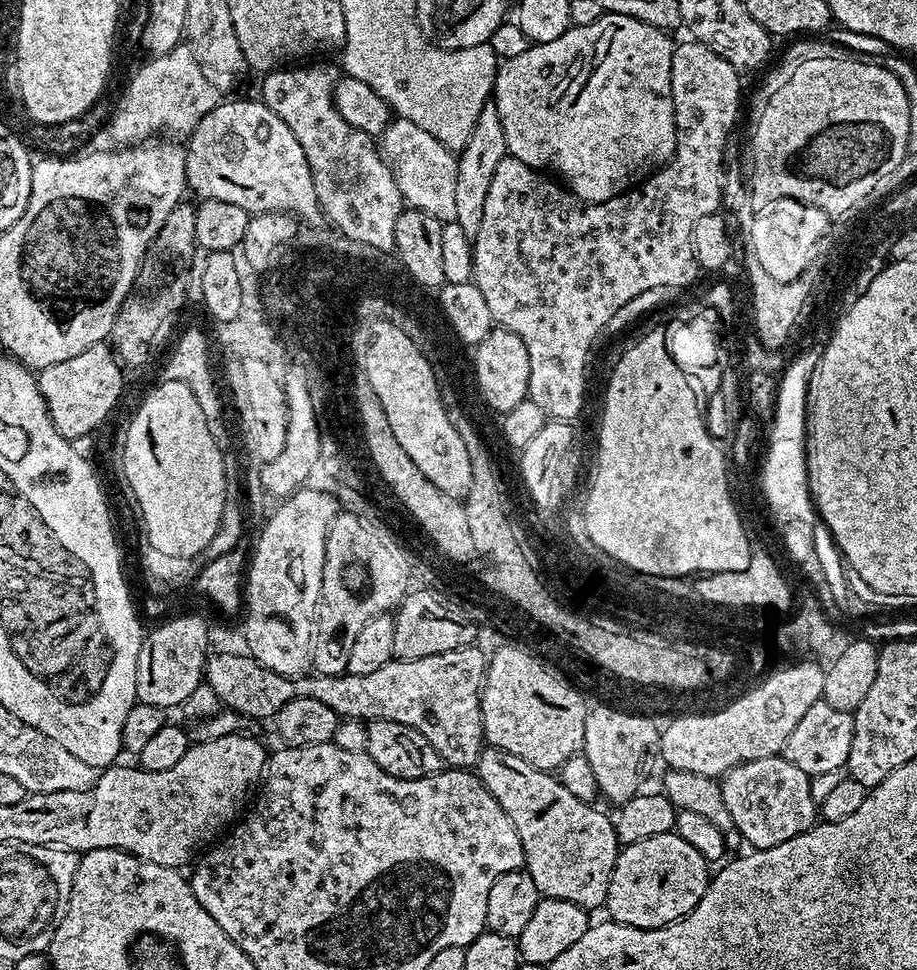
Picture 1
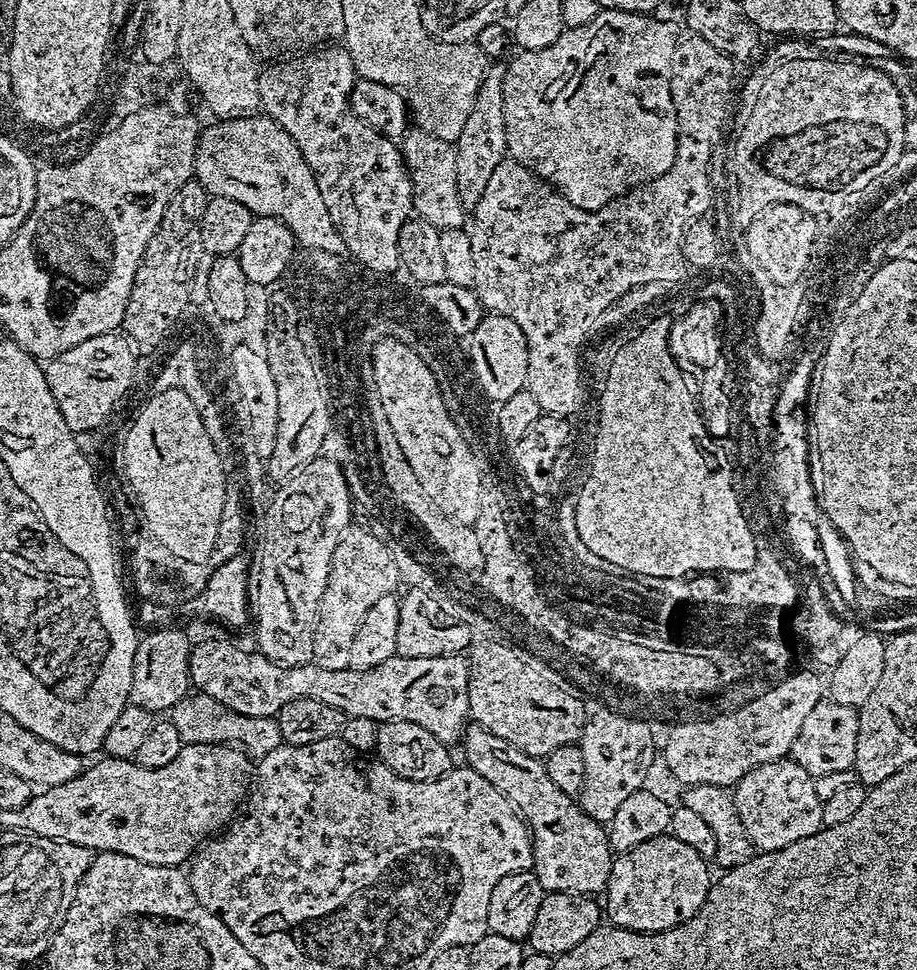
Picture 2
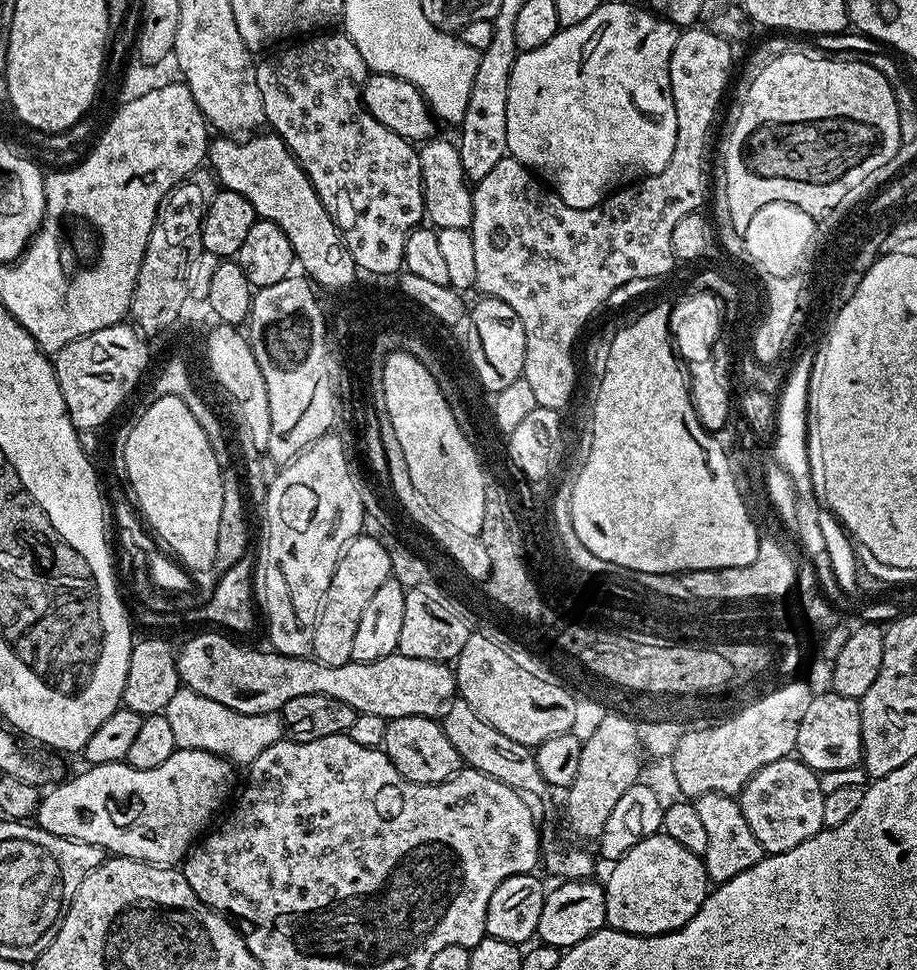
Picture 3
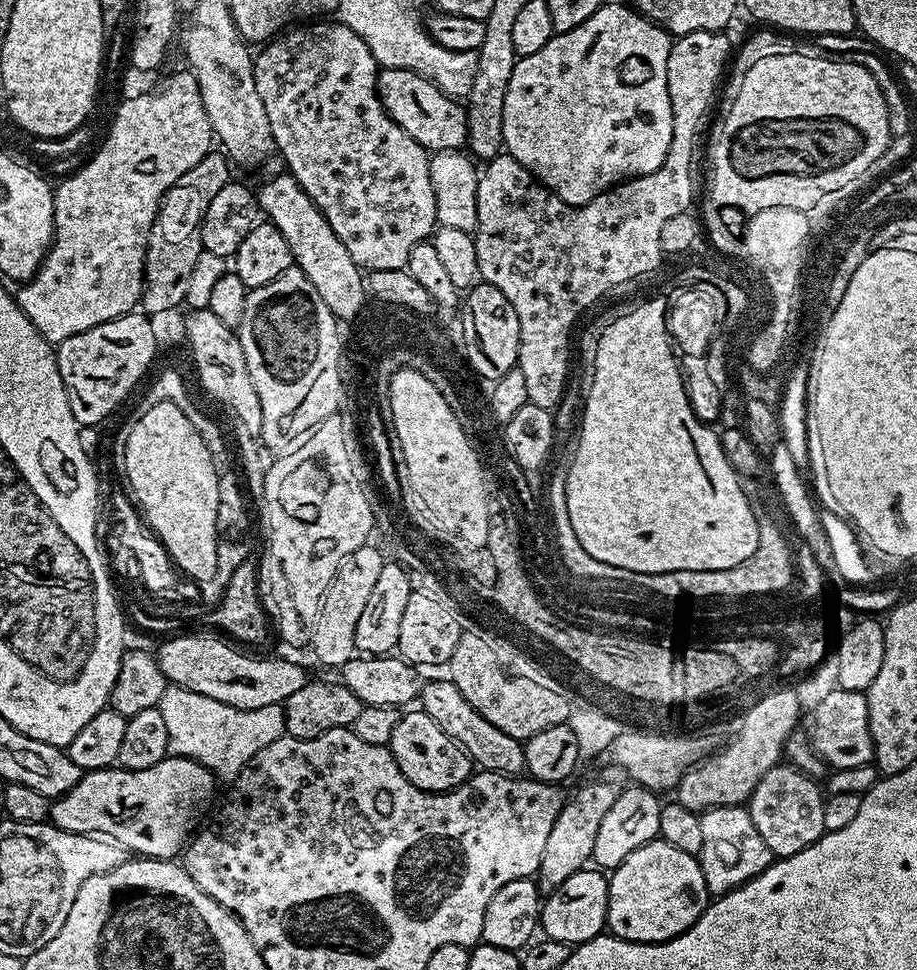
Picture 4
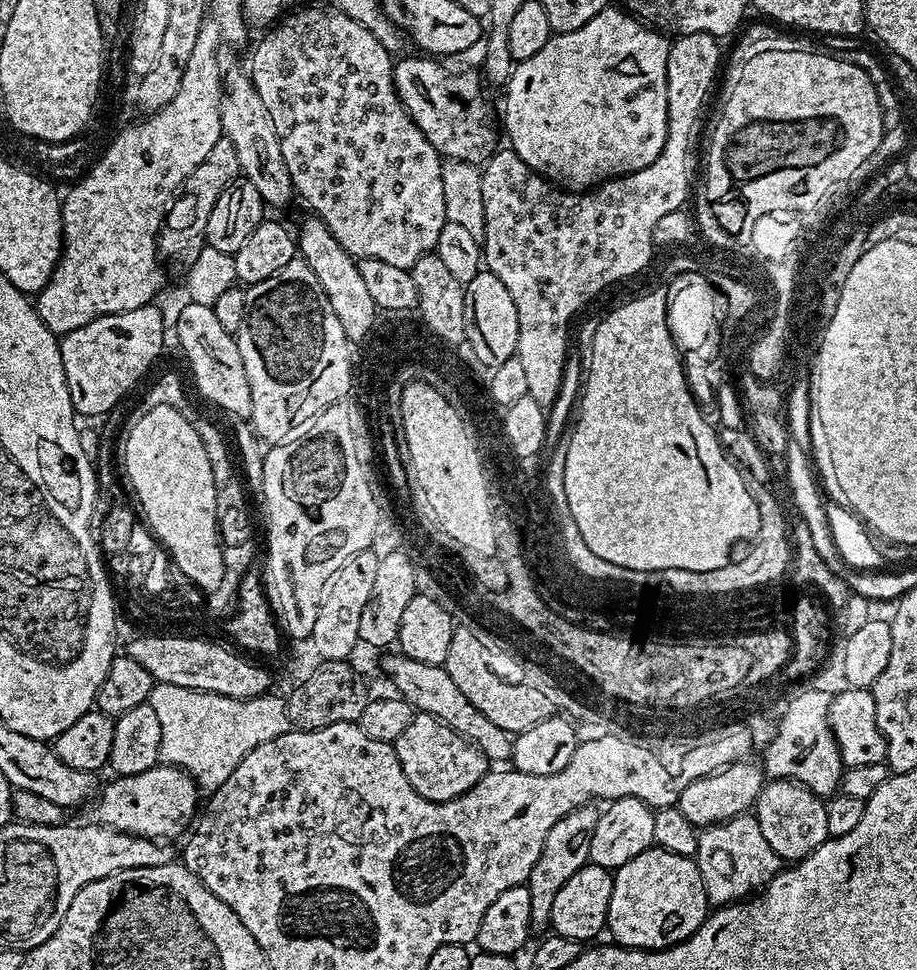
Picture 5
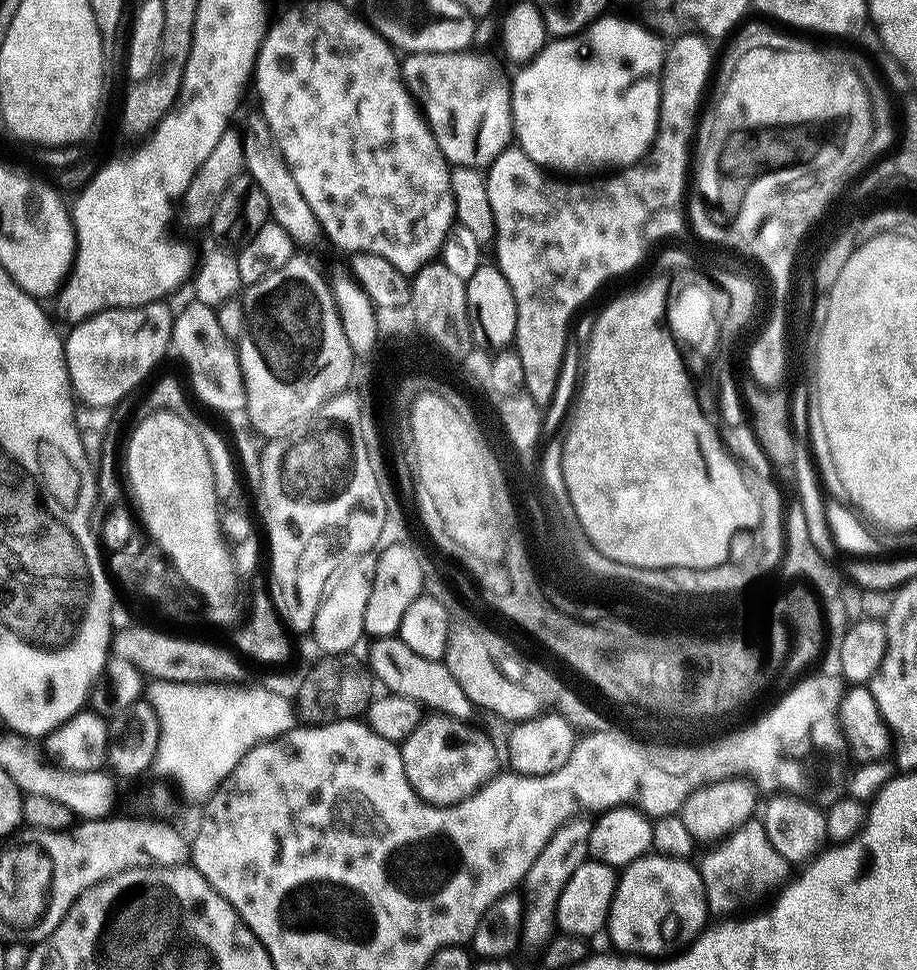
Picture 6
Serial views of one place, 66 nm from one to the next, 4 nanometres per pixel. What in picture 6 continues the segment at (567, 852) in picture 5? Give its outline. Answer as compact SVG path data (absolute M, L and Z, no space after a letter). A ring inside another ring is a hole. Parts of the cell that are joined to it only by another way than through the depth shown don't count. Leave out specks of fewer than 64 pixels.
M577 818L568 821L552 835L550 842L542 846L542 854L534 858L534 866L525 874L522 881L522 899L524 902L524 921L520 938L523 947L547 948L552 937L557 935L556 911L558 910L558 898L562 898L562 890L566 890L566 882L574 878L574 870L582 866L589 859L588 843L593 821L588 818Z

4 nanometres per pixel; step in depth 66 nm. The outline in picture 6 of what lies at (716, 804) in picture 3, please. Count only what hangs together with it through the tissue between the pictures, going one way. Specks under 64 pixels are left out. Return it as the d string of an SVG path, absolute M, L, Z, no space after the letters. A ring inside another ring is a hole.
M760 818L747 820L727 840L707 852L710 853L705 856L704 861L699 861L698 867L706 890L708 911L712 914L743 913L748 910L743 908L758 903L763 896L771 897L777 890L783 889L789 879L790 861L782 858L778 850L774 850L770 838L766 838L764 821Z

